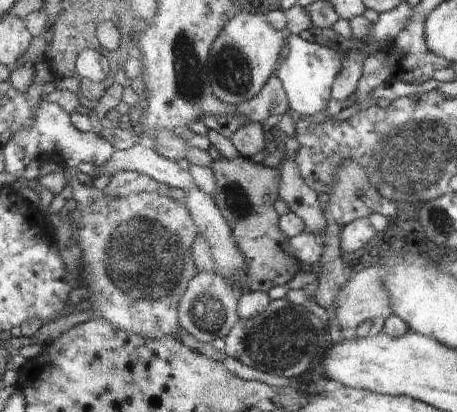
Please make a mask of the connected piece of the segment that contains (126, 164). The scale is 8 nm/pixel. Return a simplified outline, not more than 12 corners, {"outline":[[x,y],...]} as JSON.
{"outline":[[146,142],[115,149],[94,177],[136,171],[183,190],[195,184],[189,171]]}

